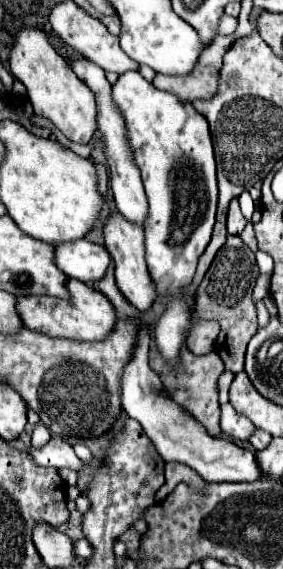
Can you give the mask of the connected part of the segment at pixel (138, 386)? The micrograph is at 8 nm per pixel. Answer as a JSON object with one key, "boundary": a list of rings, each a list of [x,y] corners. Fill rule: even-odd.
{"boundary":[[[145,322],[139,324],[137,330],[137,342],[133,348],[131,360],[125,364],[121,378],[121,406],[127,412],[129,418],[137,420],[161,458],[165,462],[179,462],[189,468],[193,468],[203,480],[207,482],[255,482],[259,480],[257,474],[261,474],[253,452],[239,448],[227,438],[211,436],[201,422],[193,420],[191,416],[183,414],[183,408],[175,404],[171,398],[167,398],[163,392],[157,392],[161,386],[159,376],[149,368],[147,364],[147,352],[149,352],[149,330]]]}

